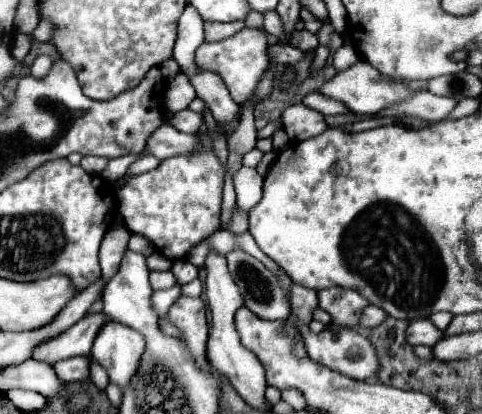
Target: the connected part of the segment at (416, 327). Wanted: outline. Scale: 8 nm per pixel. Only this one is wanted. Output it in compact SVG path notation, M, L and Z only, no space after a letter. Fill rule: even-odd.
M414 319L414 321L410 321L410 325L406 329L406 341L410 345L434 347L442 337L444 337L444 333L440 329L436 329L430 319Z

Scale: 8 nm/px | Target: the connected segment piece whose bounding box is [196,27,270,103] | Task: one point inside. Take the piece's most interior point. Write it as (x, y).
(240, 60)

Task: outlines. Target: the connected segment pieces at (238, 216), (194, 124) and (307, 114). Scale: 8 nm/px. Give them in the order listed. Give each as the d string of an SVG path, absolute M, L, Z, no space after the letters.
M240 209L234 211L234 217L232 217L232 225L230 225L230 231L232 233L244 233L248 229L248 215L242 213Z
M184 109L184 111L176 113L174 119L172 119L172 125L182 133L198 133L202 123L204 123L204 115L196 113L196 111L190 111L190 109Z
M292 105L282 113L282 121L284 121L284 131L288 133L290 141L304 141L308 137L316 137L318 133L324 133L328 129L324 115L308 109L306 105Z

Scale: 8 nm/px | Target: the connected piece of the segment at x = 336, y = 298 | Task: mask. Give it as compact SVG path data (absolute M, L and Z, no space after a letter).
M328 287L318 291L320 307L332 315L334 323L346 327L358 327L358 315L368 305L368 301L354 289Z

